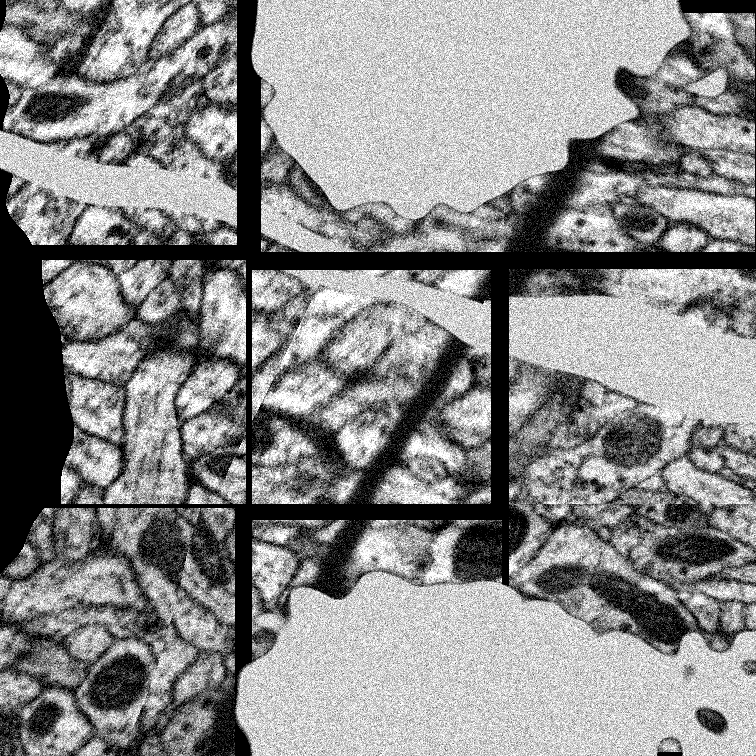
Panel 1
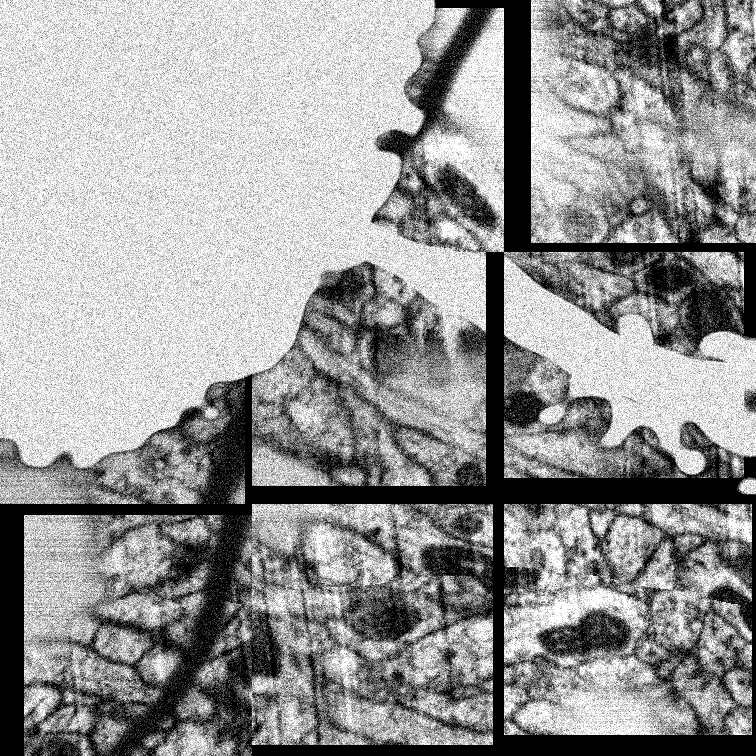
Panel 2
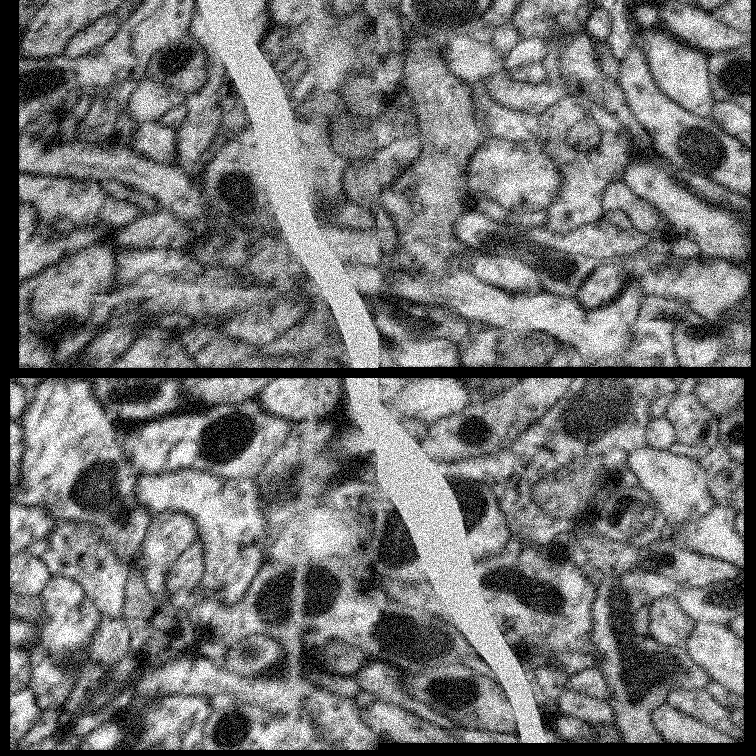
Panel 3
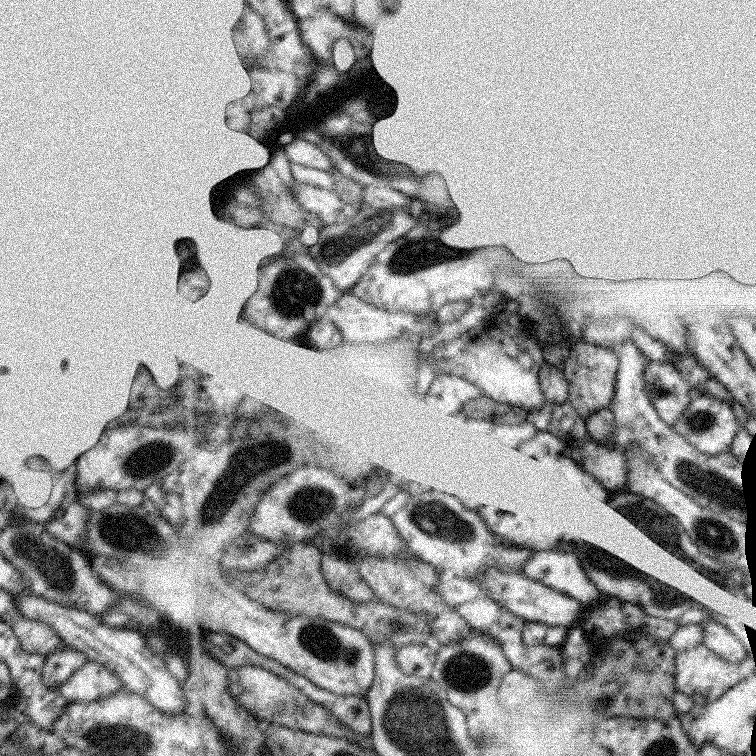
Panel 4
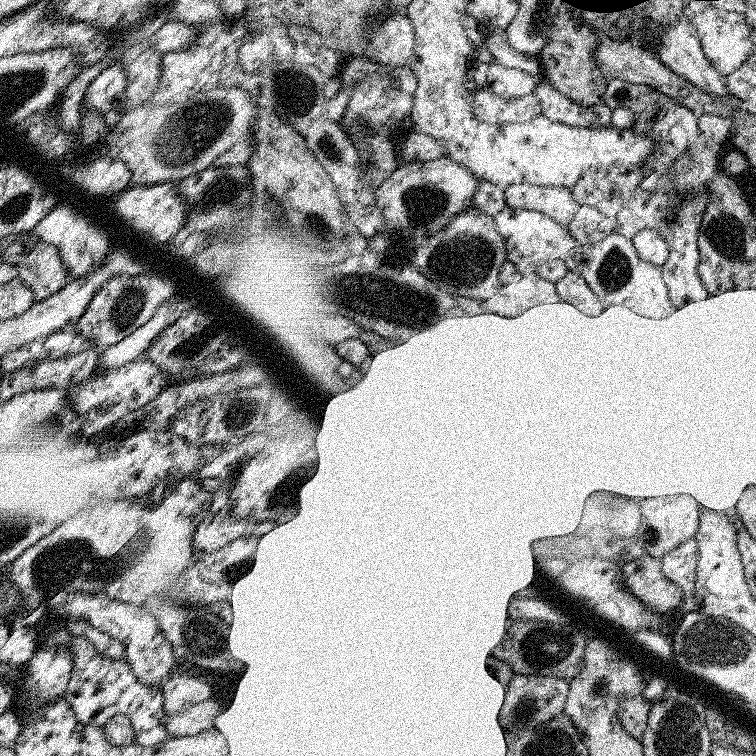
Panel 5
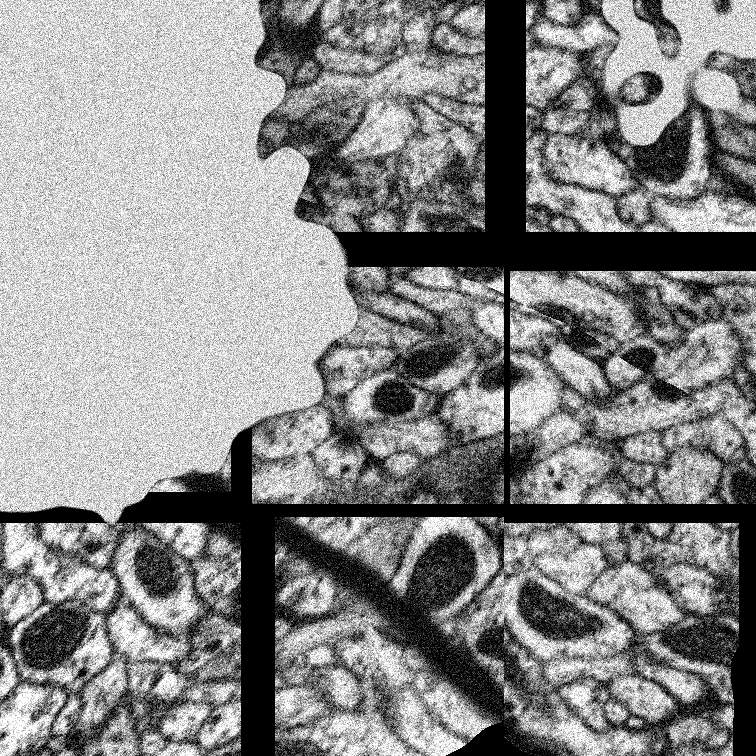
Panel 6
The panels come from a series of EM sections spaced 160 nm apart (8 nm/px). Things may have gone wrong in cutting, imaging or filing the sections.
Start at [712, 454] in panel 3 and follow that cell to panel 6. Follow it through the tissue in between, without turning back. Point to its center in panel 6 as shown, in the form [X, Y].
[695, 541]

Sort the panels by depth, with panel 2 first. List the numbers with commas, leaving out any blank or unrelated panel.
2, 5, 4, 6, 1, 3

